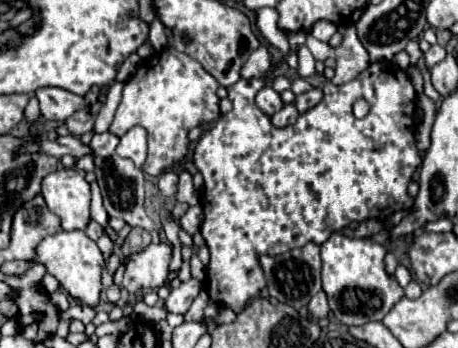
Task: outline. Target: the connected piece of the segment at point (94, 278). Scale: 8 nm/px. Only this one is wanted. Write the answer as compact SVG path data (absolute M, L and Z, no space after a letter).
M59 231L55 235L45 237L35 249L35 261L45 265L47 273L51 273L61 287L81 303L95 307L99 303L101 293L101 271L103 271L103 255L95 241L91 241L83 231Z

